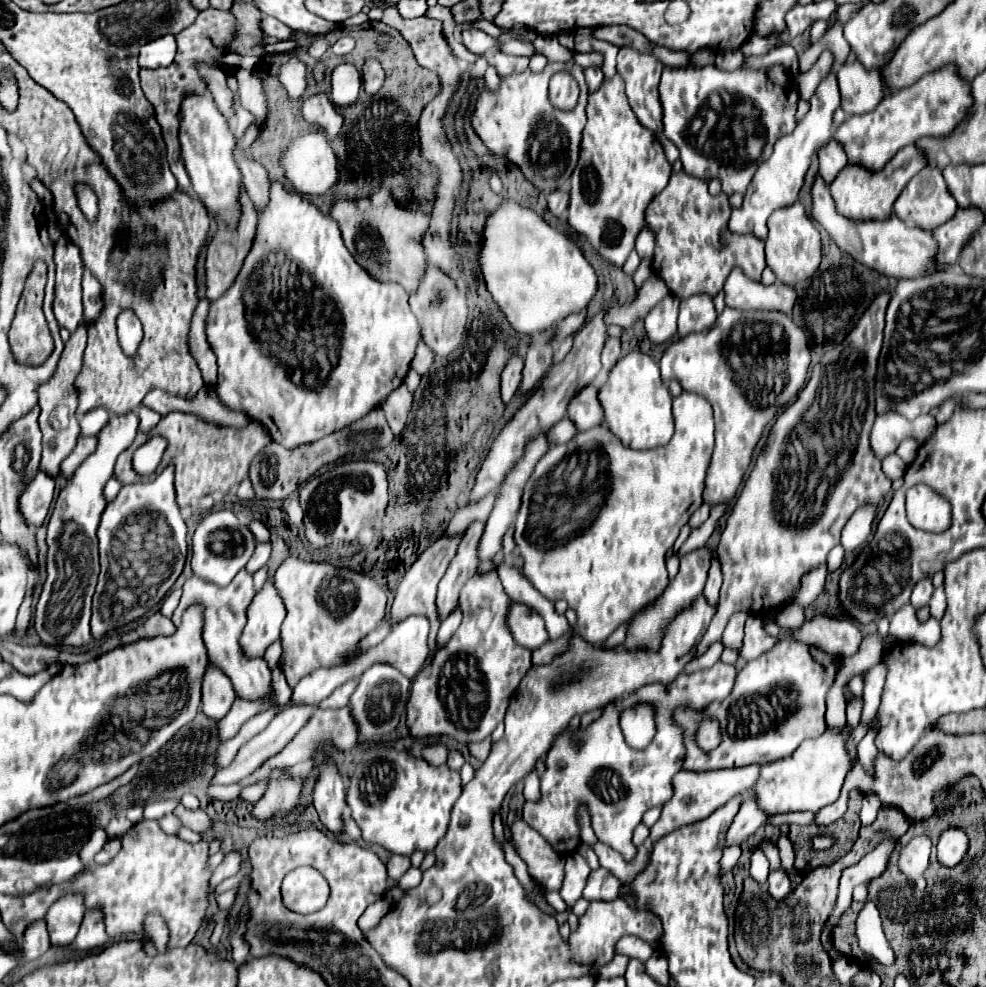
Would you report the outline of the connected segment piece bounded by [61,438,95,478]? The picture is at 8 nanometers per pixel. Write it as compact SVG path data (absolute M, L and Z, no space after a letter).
M79 438L77 448L67 456L67 460L63 460L61 472L67 478L71 478L71 472L75 472L75 468L93 452L93 448L95 448L95 438Z

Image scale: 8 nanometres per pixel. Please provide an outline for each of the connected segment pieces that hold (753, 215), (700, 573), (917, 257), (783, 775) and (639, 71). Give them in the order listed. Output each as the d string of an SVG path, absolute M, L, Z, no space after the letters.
M831 70L825 80L819 84L815 96L811 98L811 110L809 114L797 124L797 128L789 134L777 140L775 150L771 154L769 160L765 160L753 180L751 180L751 188L745 194L743 200L743 208L733 208L731 212L727 228L731 228L731 232L753 232L759 238L767 236L767 218L771 216L773 210L777 208L785 208L791 206L797 200L797 194L801 190L803 184L803 176L809 168L811 156L821 148L821 144L827 144L827 140L831 140L833 132L831 132L831 124L833 124L833 112L839 108L839 84L837 84L837 76Z
M707 548L701 550L693 550L681 556L681 566L679 566L679 574L669 582L669 586L665 588L665 592L661 594L661 598L657 598L657 602L653 606L647 606L645 610L637 612L635 618L631 620L629 632L627 632L627 640L625 646L627 648L657 648L659 640L661 640L661 632L667 626L667 622L685 606L689 606L705 588L707 582L707 570L711 564L711 552Z
M819 174L813 182L811 198L813 198L813 208L809 214L811 220L817 222L829 234L831 242L837 244L839 250L847 252L857 262L893 278L911 278L935 270L933 256L937 252L937 246L931 232L923 232L921 228L915 228L899 220L897 216L891 216L887 220L867 220L867 222L847 220L837 212L831 192Z
M845 724L841 732L827 728L819 738L805 740L791 756L775 760L775 764L761 766L761 776L751 788L751 792L757 794L759 806L773 816L797 810L819 812L823 806L833 804L839 798L845 776L857 762L857 758L853 758L845 746L851 732L853 728L849 724Z
M621 46L619 54L617 54L617 72L625 80L625 94L627 94L629 106L631 106L635 118L639 120L639 124L645 126L647 130L651 130L653 134L659 134L663 130L663 124L661 124L661 108L659 108L657 86L659 86L659 78L661 78L661 72L663 72L663 64L651 54L641 54L635 48Z

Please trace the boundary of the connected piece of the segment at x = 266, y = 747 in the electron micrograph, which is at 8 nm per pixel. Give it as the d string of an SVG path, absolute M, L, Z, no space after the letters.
M293 706L293 708L287 708L285 712L281 712L261 734L257 734L253 740L249 740L249 742L237 752L235 760L233 760L227 768L223 768L223 770L219 770L219 772L215 774L213 784L233 784L233 782L239 782L241 778L249 776L251 772L255 772L267 758L279 754L279 752L295 738L295 734L297 734L297 732L309 722L309 718L313 716L313 710L315 710L313 706Z

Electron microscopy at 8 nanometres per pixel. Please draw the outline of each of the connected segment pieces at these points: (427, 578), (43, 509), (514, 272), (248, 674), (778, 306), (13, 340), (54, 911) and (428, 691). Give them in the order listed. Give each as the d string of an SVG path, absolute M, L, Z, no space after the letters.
M447 528L437 536L437 540L425 550L419 554L419 558L413 562L413 566L407 570L407 574L403 576L399 588L397 588L397 596L395 596L395 602L393 602L393 608L391 608L391 620L393 624L405 620L407 616L411 614L421 614L421 616L427 616L429 618L430 626L433 628L433 648L437 648L436 636L439 630L439 618L437 618L437 608L435 608L435 592L437 592L437 584L439 580L443 578L443 574L447 572L451 560L455 558L455 552L465 536L467 528L457 532L457 534L449 534Z
M37 472L37 476L21 490L19 494L19 512L25 518L27 526L37 530L43 526L51 500L53 500L53 478L49 478L43 472Z
M511 200L499 204L497 210L485 220L483 234L479 240L477 264L485 278L487 292L493 296L501 312L507 316L511 328L515 328L521 334L537 334L541 330L551 328L569 314L583 310L597 290L595 270L583 258L579 248L569 238L553 230L537 212Z
M241 570L233 582L227 588L217 588L217 590L205 590L205 582L203 580L193 580L193 576L185 582L183 586L183 596L181 602L173 614L173 622L175 626L181 624L183 612L189 606L203 606L205 608L205 624L203 624L203 638L205 638L205 646L207 646L207 654L209 654L209 662L213 662L215 666L219 666L233 682L233 688L237 692L237 696L247 698L247 700L257 700L265 694L269 694L269 682L271 682L271 672L269 666L263 658L249 658L241 644L241 632L245 626L245 610L251 604L255 596L255 588L253 588L253 576L247 570Z
M733 268L723 286L725 304L735 310L777 310L791 314L797 292L791 286L775 282L773 286L763 286L761 282L751 282L739 268Z
M36 261L21 294L21 300L17 305L15 318L13 318L8 338L13 356L17 362L25 364L41 364L49 352L51 352L51 336L47 332L47 321L42 311L44 288L47 278L47 266L43 261Z
M65 894L49 908L47 930L49 930L51 944L55 948L65 948L73 944L83 914L85 914L85 906L81 896L77 894Z
M497 572L473 576L461 590L459 604L465 612L465 618L459 630L451 636L451 640L437 650L431 664L427 664L411 686L411 698L407 704L407 726L413 736L427 734L447 734L459 742L479 742L487 738L499 722L503 722L507 704L519 686L525 672L531 668L531 650L515 644L513 636L505 626L505 612L509 608L509 596L505 594Z

